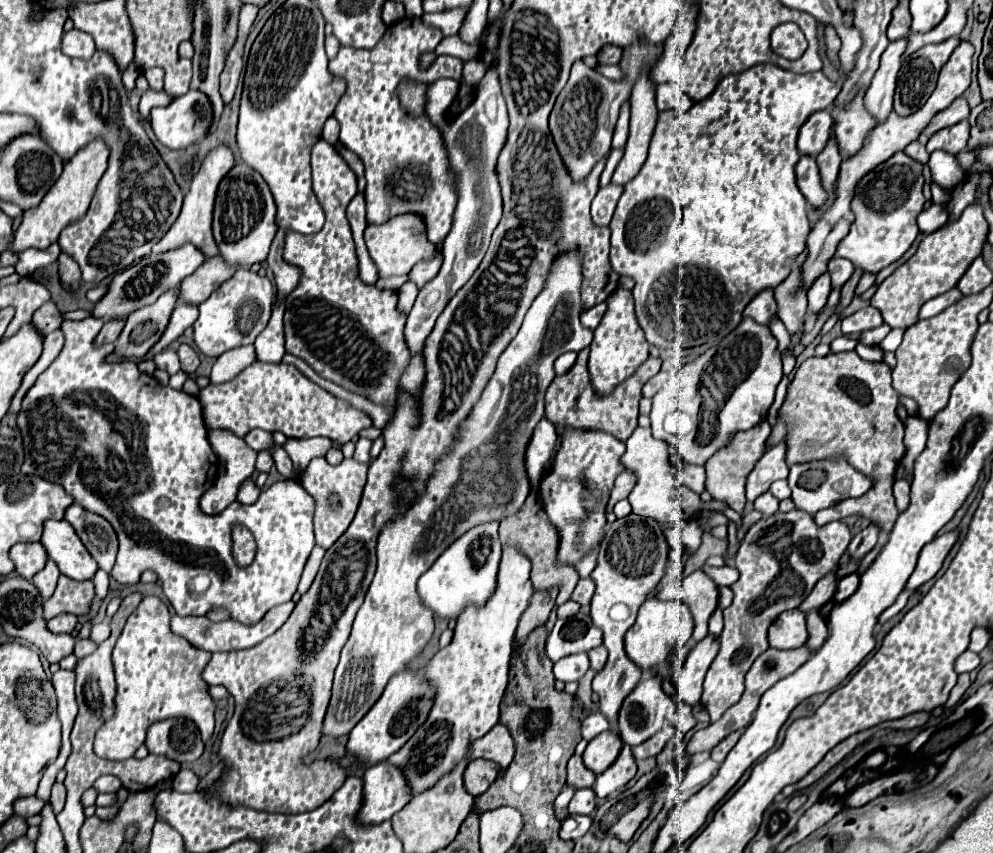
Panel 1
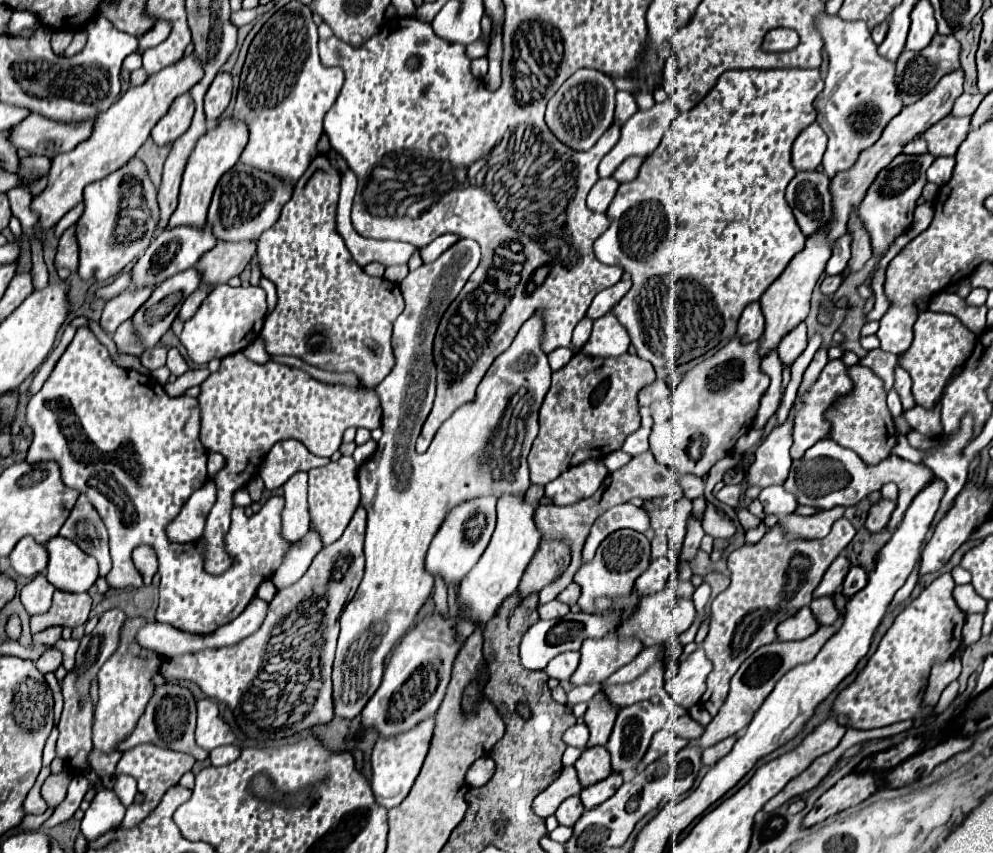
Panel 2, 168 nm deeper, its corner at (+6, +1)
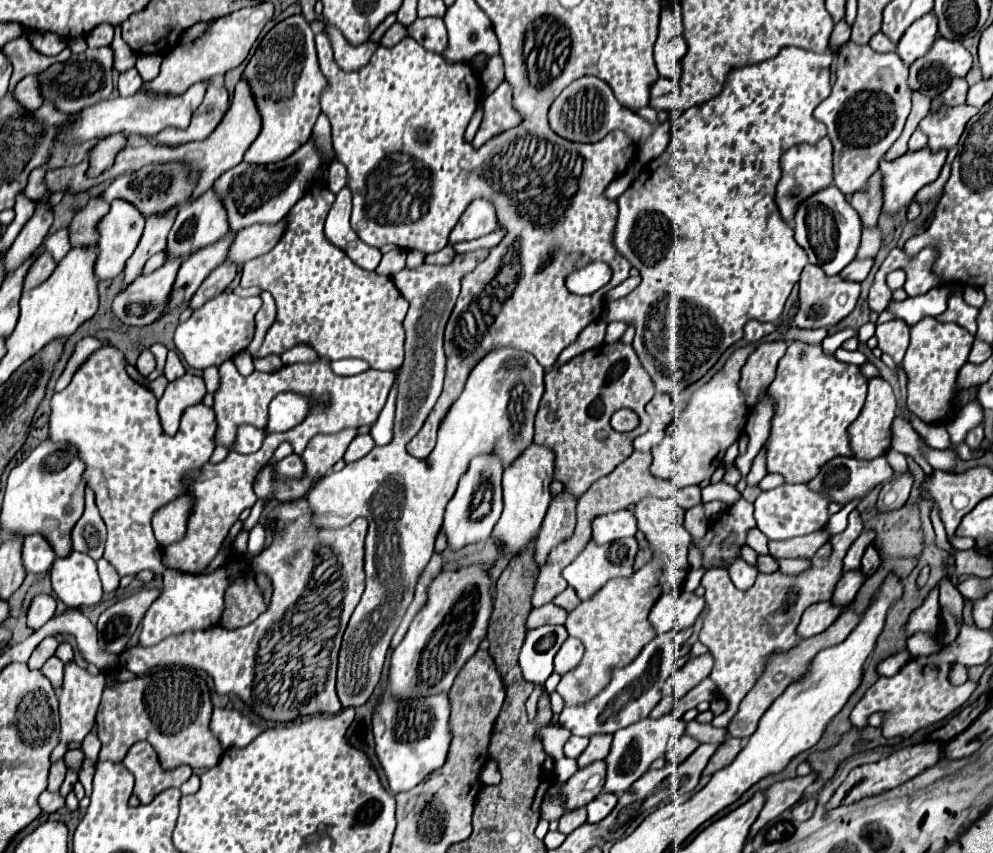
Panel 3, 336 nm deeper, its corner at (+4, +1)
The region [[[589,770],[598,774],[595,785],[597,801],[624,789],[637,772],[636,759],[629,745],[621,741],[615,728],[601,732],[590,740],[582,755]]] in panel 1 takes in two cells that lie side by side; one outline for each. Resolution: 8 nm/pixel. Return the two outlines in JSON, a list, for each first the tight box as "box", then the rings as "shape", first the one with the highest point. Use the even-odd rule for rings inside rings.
[{"box":[582,728,624,774],"shape":[[[615,728],[601,732],[587,744],[582,755],[583,762],[595,774],[602,774],[615,762],[622,746],[624,742]]]},{"box":[592,744,638,801],"shape":[[[624,744],[615,762],[605,772],[598,774],[595,785],[592,786],[597,801],[608,799],[608,796],[624,789],[636,775],[638,767],[635,761],[632,749],[629,745]]]}]

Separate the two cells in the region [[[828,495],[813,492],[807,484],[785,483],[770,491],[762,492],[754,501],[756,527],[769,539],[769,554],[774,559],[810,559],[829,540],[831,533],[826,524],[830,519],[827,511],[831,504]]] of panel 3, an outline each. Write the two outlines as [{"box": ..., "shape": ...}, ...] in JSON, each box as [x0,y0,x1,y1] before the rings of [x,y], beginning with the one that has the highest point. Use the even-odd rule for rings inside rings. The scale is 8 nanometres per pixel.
[{"box":[754,483,831,540],"shape":[[[785,483],[770,491],[762,492],[754,501],[754,519],[756,527],[769,540],[783,540],[812,534],[812,531],[826,527],[830,519],[827,511],[831,504],[828,495],[822,492],[813,492],[807,484]]]},{"box":[769,527,832,559],"shape":[[[826,527],[812,531],[812,534],[797,536],[796,538],[783,540],[769,540],[769,554],[774,559],[810,559],[816,555],[816,551],[832,537]]]}]

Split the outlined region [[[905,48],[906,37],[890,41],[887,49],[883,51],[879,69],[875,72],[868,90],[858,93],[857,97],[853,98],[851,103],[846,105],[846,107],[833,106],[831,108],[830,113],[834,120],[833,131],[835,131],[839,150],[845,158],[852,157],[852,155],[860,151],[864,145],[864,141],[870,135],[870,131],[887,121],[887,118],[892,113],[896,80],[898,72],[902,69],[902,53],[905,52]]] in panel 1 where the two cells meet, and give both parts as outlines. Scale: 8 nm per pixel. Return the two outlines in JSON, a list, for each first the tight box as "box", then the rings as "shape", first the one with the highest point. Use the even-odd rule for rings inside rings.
[{"box":[863,37,906,126],"shape":[[[906,37],[890,41],[883,51],[879,69],[875,72],[871,85],[864,91],[863,107],[875,119],[877,126],[887,121],[893,111],[896,80],[902,69],[902,53],[905,48]]]},{"box":[830,91,877,158],"shape":[[[861,91],[846,107],[833,106],[830,111],[839,150],[845,158],[860,151],[870,131],[877,126],[863,107],[863,100],[864,91]]]}]

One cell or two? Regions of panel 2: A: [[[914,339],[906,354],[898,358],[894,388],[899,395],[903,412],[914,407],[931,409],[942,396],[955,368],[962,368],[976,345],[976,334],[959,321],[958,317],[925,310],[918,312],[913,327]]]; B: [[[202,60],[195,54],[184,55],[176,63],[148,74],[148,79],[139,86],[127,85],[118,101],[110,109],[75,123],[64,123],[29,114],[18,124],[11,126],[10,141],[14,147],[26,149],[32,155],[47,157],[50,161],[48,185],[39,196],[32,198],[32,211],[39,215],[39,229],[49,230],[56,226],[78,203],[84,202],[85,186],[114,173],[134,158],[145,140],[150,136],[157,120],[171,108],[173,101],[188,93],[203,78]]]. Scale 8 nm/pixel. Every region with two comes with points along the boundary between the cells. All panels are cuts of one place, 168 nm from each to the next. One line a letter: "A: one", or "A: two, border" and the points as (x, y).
A: two, border (898, 366), (912, 380), (911, 391), (914, 403), (917, 406)
B: two, border (96, 118), (92, 132), (85, 140), (79, 142), (71, 150), (57, 154), (51, 161)

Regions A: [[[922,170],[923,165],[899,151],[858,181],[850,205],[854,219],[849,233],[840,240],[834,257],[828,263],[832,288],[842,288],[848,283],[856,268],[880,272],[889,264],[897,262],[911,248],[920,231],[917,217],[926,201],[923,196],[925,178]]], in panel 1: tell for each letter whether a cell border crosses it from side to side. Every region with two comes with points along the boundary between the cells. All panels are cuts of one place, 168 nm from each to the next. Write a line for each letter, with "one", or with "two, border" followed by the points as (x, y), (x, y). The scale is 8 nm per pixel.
A: two, border (834, 257), (844, 257), (856, 267)

